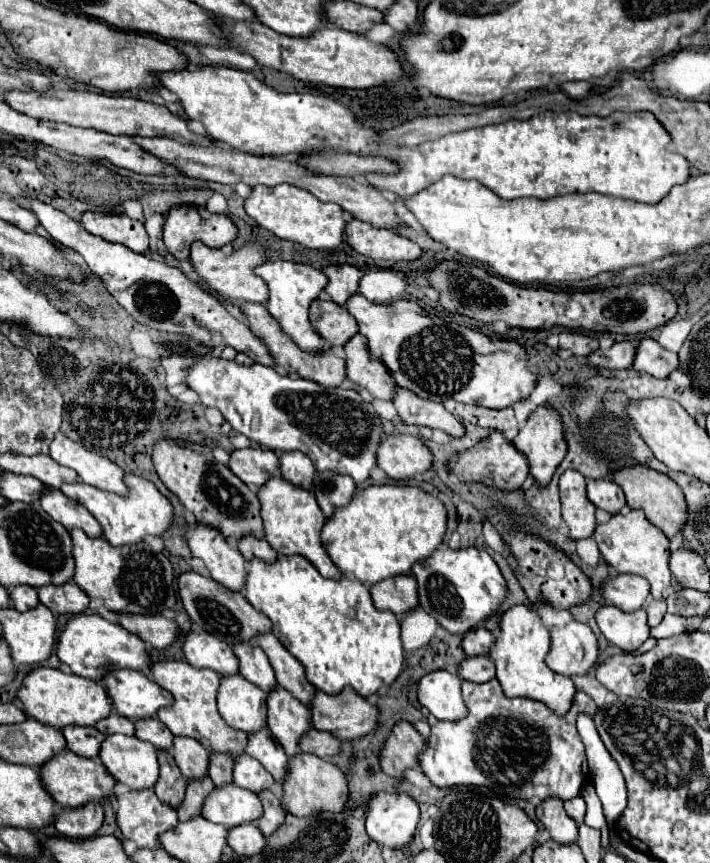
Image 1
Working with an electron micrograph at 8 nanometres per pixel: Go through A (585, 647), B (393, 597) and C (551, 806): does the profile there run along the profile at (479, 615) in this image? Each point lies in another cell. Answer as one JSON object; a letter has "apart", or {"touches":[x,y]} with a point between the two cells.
{"A":"apart","B":{"touches":[416,587]},"C":"apart"}

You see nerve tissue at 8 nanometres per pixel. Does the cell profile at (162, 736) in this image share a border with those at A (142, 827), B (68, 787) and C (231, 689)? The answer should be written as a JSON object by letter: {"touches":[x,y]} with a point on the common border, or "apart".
{"A":"apart","B":"apart","C":"apart"}

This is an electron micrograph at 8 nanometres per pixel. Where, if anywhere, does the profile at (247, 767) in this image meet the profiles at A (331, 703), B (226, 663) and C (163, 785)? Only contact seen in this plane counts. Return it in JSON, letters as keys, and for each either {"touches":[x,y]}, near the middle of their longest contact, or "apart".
{"A":"apart","B":"apart","C":"apart"}

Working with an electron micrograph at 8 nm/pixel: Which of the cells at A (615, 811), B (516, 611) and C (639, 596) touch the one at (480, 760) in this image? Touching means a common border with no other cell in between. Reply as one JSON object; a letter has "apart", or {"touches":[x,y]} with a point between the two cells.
{"A":{"touches":[578,731]},"B":{"touches":[536,700]},"C":"apart"}

